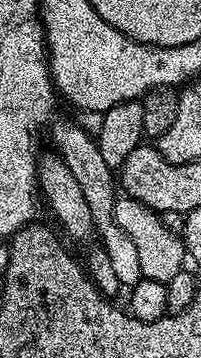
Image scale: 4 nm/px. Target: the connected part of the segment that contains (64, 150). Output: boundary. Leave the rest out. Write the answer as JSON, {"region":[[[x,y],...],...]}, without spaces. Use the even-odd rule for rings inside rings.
{"region":[[[76,122],[73,123],[54,125],[53,139],[57,142],[58,147],[56,150],[71,169],[71,173],[75,173],[75,181],[79,181],[79,185],[83,185],[83,193],[91,205],[93,223],[96,234],[99,236],[100,246],[105,248],[107,257],[111,257],[111,265],[119,276],[119,281],[123,285],[135,284],[142,279],[139,269],[139,252],[136,251],[131,237],[127,237],[127,233],[123,233],[123,229],[119,229],[113,216],[115,201],[119,198],[119,183],[115,178],[115,171],[107,165],[106,161],[103,161],[96,138],[84,127]]]}

